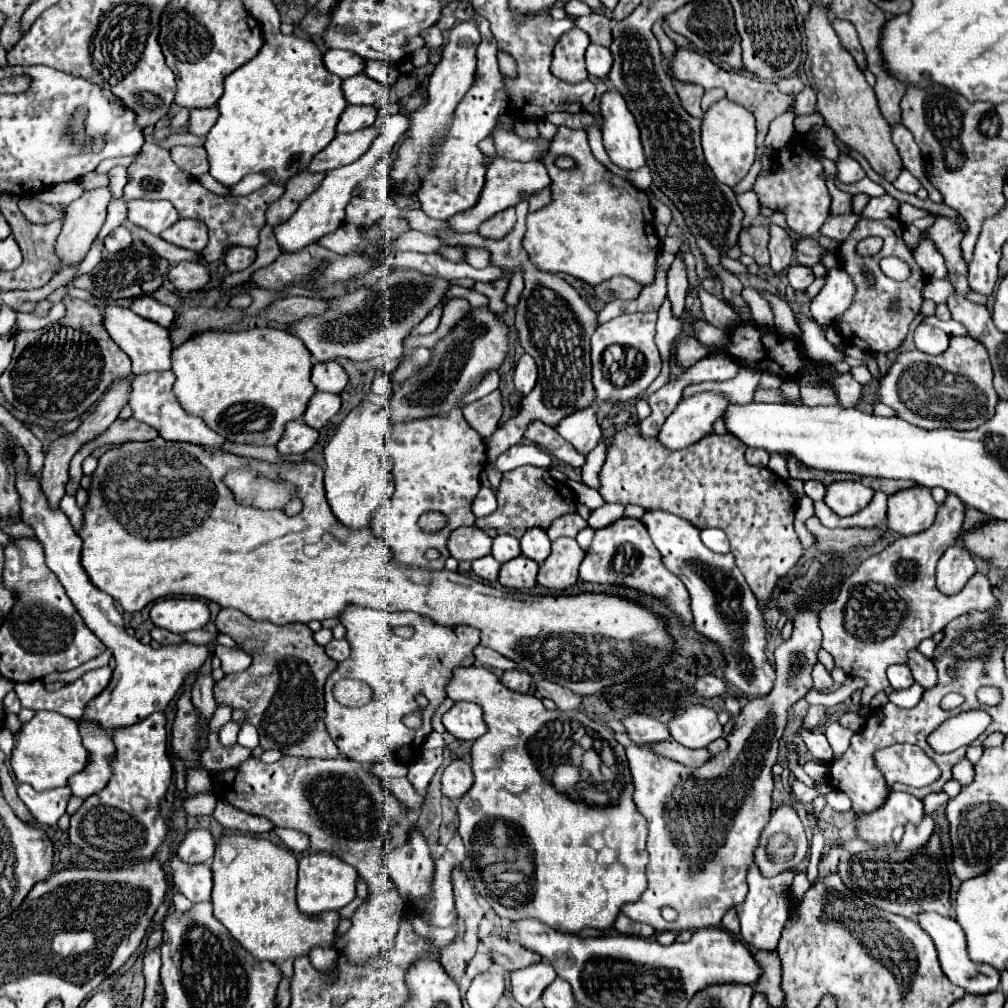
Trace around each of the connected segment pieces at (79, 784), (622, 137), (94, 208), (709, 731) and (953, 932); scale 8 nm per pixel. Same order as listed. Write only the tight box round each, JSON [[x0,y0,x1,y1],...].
[[69,723,117,799],[599,91,645,171],[57,187,113,267],[669,705,723,749],[917,911,999,995]]

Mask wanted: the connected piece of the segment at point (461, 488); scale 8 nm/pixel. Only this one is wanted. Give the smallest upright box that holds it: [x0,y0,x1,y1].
[373,409,487,569]

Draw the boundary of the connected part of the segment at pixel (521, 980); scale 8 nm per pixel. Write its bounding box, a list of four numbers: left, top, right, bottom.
[511,961,555,1007]

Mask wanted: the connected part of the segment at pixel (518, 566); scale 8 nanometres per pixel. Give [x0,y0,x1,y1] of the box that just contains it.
[499,555,539,589]

